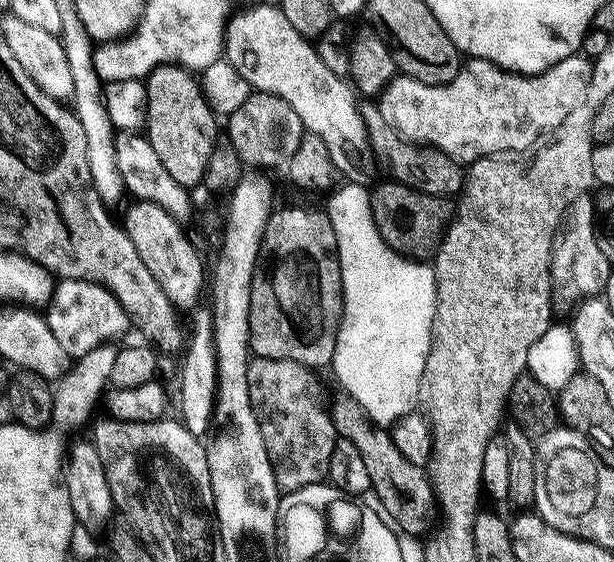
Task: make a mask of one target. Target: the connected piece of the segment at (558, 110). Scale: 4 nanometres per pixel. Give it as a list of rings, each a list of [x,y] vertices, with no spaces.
[[[584,56],[563,60],[542,74],[514,74],[491,62],[484,62],[482,58],[469,58],[455,80],[447,86],[428,86],[414,78],[393,77],[383,91],[383,113],[406,142],[422,147],[434,146],[438,155],[454,164],[472,164],[478,158],[493,158],[508,150],[525,150],[533,145],[536,147],[544,134],[549,136],[562,129],[563,124],[568,123],[565,121],[576,112],[577,105],[586,101],[592,74],[590,59]]]

